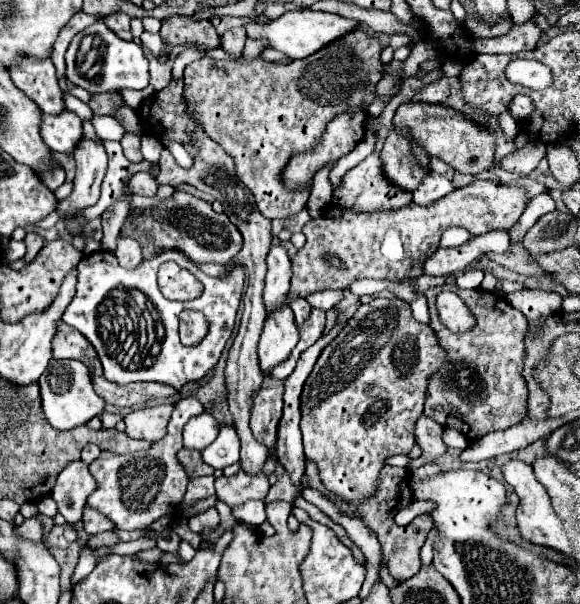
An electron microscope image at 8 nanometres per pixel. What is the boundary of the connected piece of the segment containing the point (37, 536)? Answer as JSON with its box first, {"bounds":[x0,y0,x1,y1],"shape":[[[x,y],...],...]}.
{"bounds":[16,514,44,542],"shape":[[[36,514],[36,516],[28,518],[28,520],[24,520],[24,524],[18,526],[16,530],[18,530],[18,534],[20,534],[22,538],[28,538],[28,540],[40,542],[40,540],[42,540],[42,528],[44,528],[44,524],[40,522],[40,516]]]}

